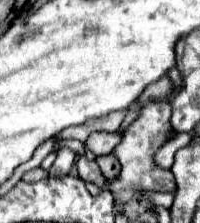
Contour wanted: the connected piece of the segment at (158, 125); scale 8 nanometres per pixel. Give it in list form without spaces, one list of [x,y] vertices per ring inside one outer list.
[[[151,103],[147,105],[139,119],[129,125],[129,129],[123,133],[121,141],[115,145],[113,155],[117,157],[121,171],[115,179],[107,181],[107,189],[113,193],[115,203],[129,203],[141,189],[157,189],[157,191],[169,191],[173,193],[177,189],[175,177],[169,169],[161,169],[155,163],[155,153],[175,135],[171,127],[171,105],[169,103]]]

